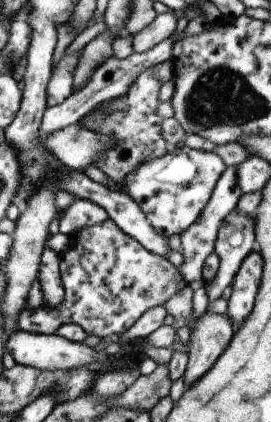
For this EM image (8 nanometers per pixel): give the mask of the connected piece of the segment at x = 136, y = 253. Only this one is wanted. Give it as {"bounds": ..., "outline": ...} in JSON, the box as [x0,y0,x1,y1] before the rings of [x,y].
{"bounds":[19,219,188,336],"outline":[[[111,219],[85,227],[72,238],[71,249],[60,257],[60,271],[66,290],[63,303],[58,307],[25,308],[19,315],[20,330],[52,335],[58,334],[61,325],[75,324],[89,336],[123,334],[149,309],[168,304],[173,295],[188,285],[169,259],[148,251]]]}

